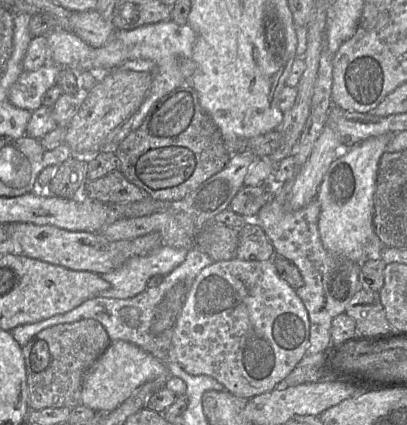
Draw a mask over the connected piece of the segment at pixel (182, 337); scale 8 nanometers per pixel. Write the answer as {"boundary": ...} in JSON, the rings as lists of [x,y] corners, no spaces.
{"boundary":[[[238,258],[230,260],[215,261],[203,268],[188,287],[185,300],[177,321],[172,328],[173,358],[181,367],[192,375],[208,375],[224,385],[225,389],[233,395],[245,400],[254,396],[271,391],[289,375],[294,367],[301,361],[309,347],[309,316],[308,312],[294,290],[278,274],[272,260],[245,261]]]}

